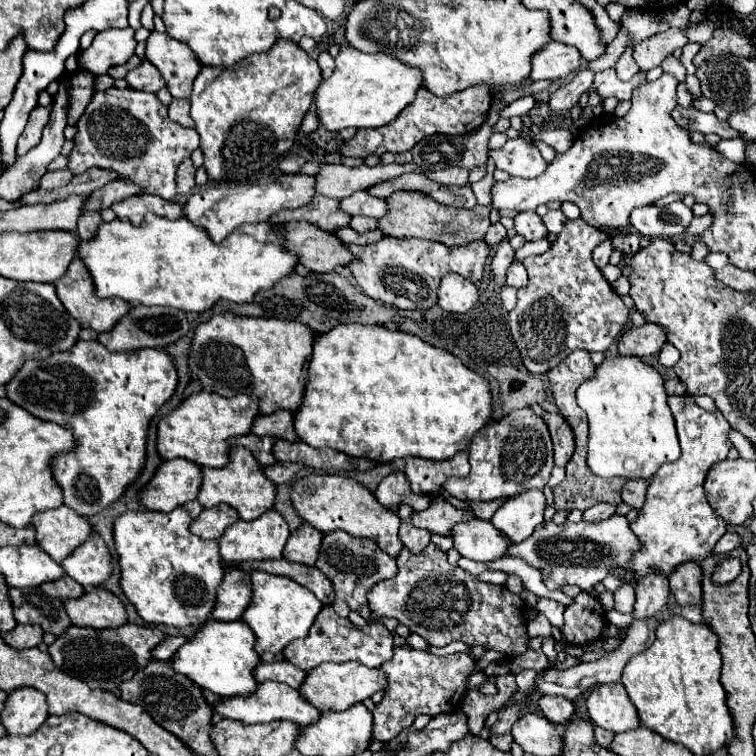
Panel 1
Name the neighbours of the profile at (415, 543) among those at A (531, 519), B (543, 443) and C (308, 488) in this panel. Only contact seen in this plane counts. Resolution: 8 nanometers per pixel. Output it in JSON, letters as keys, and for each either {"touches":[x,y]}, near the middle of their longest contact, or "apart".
{"A":"apart","B":"apart","C":{"touches":[398,529]}}

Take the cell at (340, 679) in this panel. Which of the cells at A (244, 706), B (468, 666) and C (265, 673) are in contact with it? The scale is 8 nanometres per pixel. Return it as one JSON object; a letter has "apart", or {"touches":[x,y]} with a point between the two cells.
{"A":{"touches":[308,701]},"B":{"touches":[386,677]},"C":{"touches":[302,680]}}

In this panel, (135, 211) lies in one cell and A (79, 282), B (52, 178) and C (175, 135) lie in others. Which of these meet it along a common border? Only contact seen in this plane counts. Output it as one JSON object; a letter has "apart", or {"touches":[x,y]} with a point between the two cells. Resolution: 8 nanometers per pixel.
{"A":"apart","B":"apart","C":{"touches":[157,196]}}

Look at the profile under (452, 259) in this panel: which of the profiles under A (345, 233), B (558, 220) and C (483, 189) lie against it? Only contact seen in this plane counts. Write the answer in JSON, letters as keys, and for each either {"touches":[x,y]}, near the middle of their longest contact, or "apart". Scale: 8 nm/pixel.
{"A":{"touches":[367,243]},"B":"apart","C":"apart"}

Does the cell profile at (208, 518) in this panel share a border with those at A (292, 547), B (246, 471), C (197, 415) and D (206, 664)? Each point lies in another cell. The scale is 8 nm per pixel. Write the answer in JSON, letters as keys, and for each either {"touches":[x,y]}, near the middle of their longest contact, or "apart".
{"A":"apart","B":{"touches":[228,505]},"C":"apart","D":"apart"}

